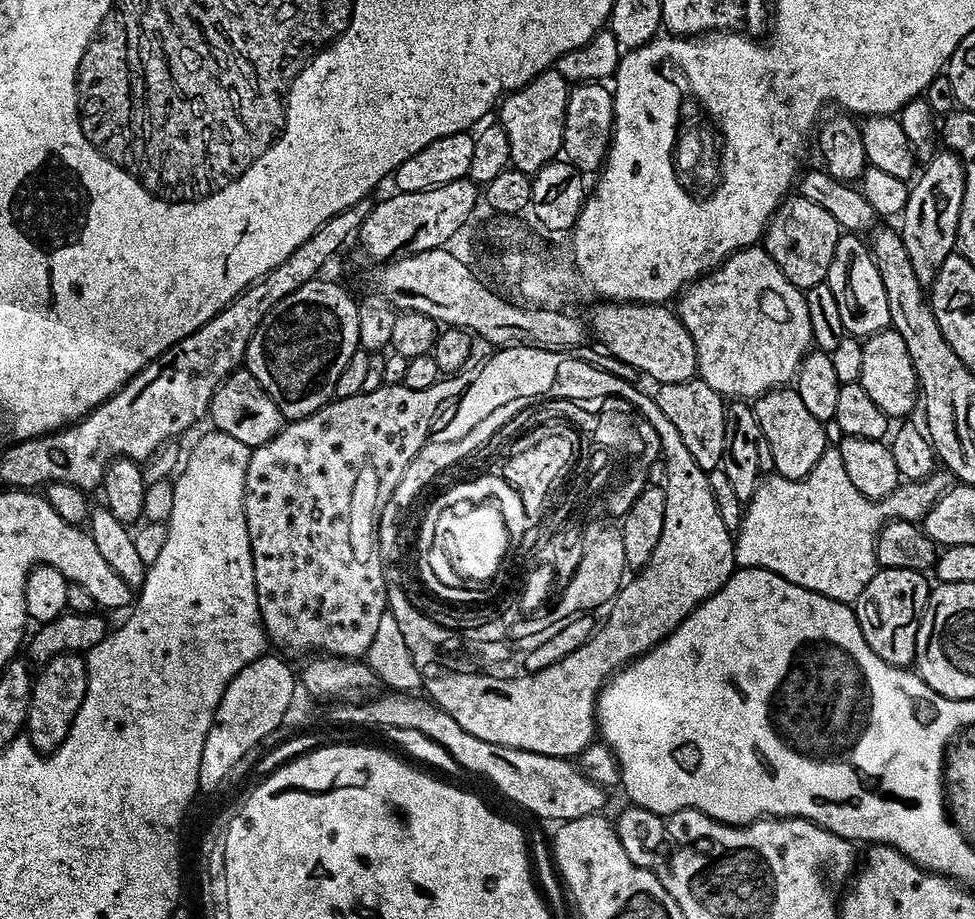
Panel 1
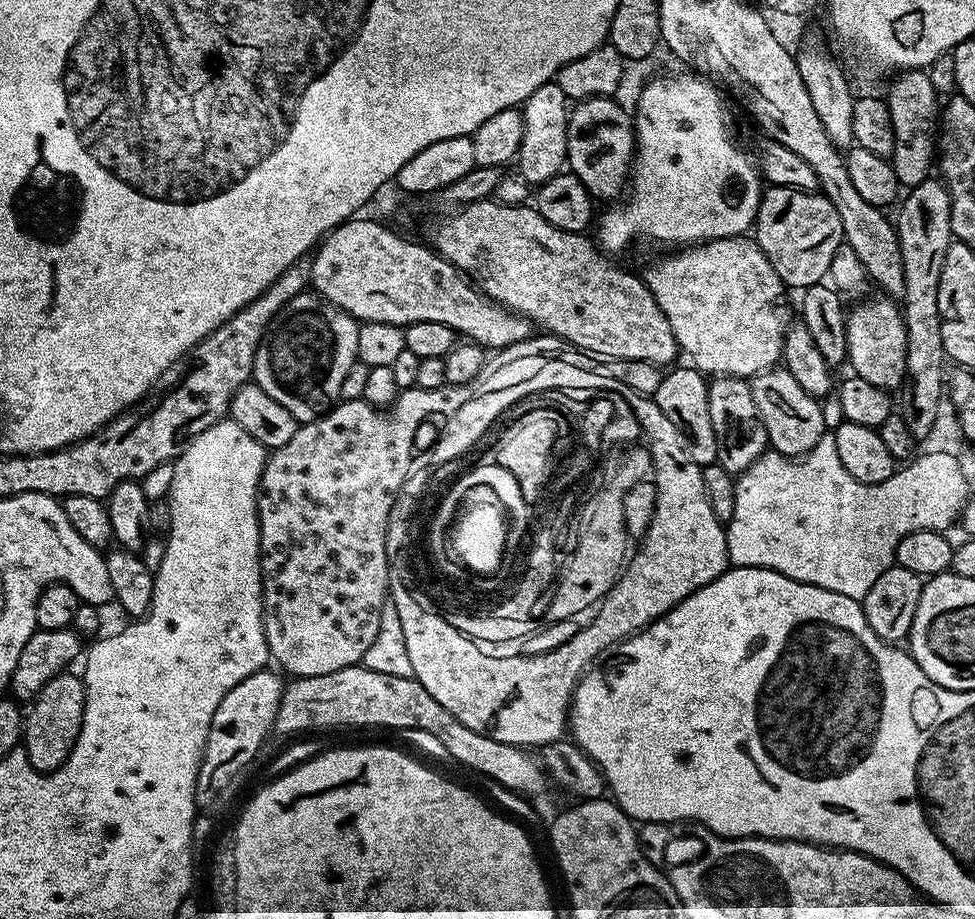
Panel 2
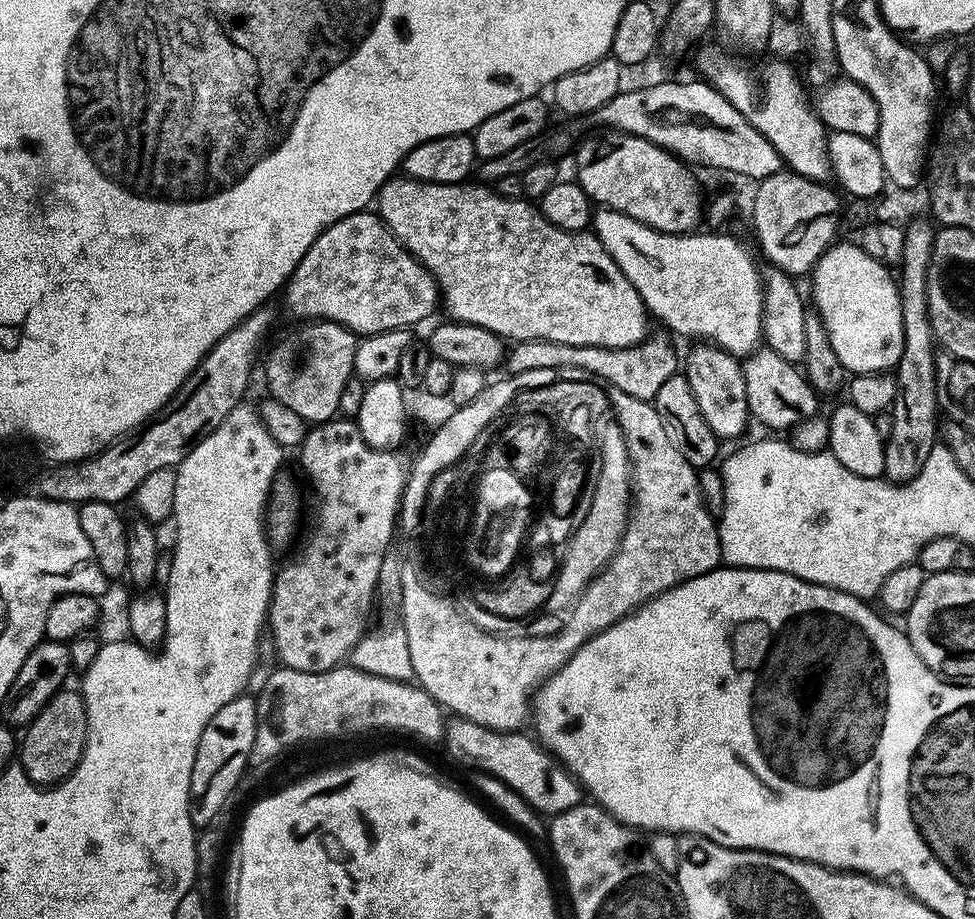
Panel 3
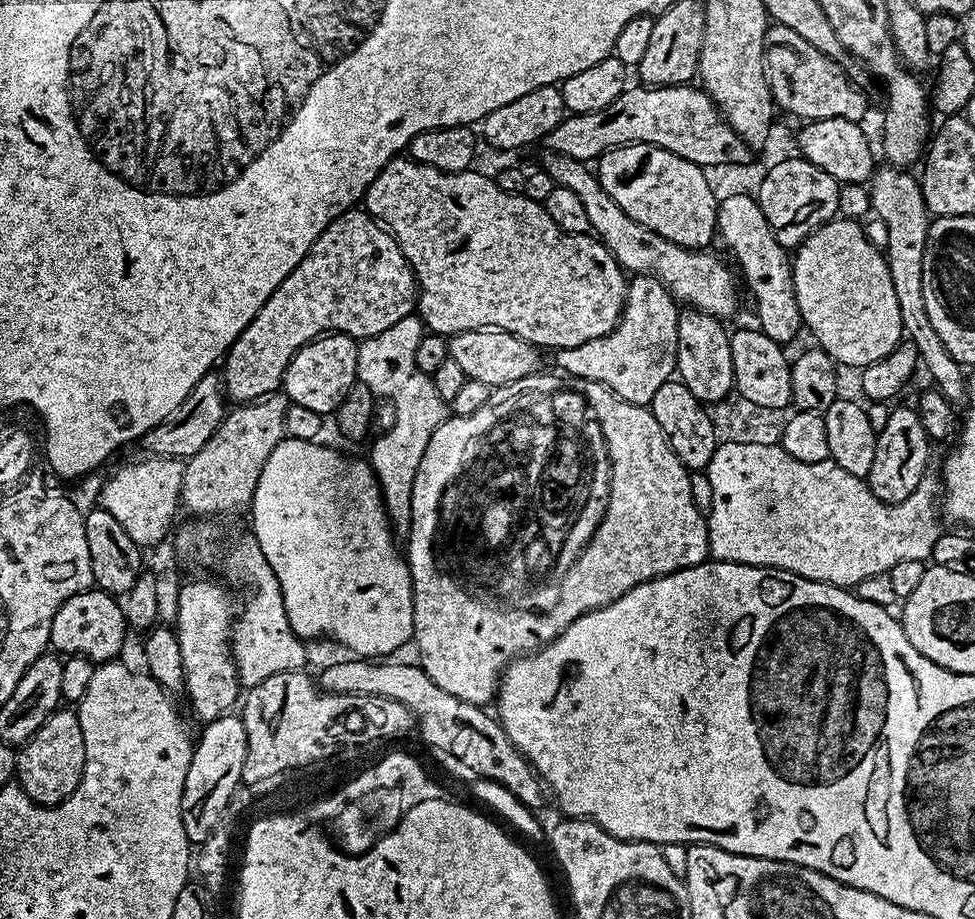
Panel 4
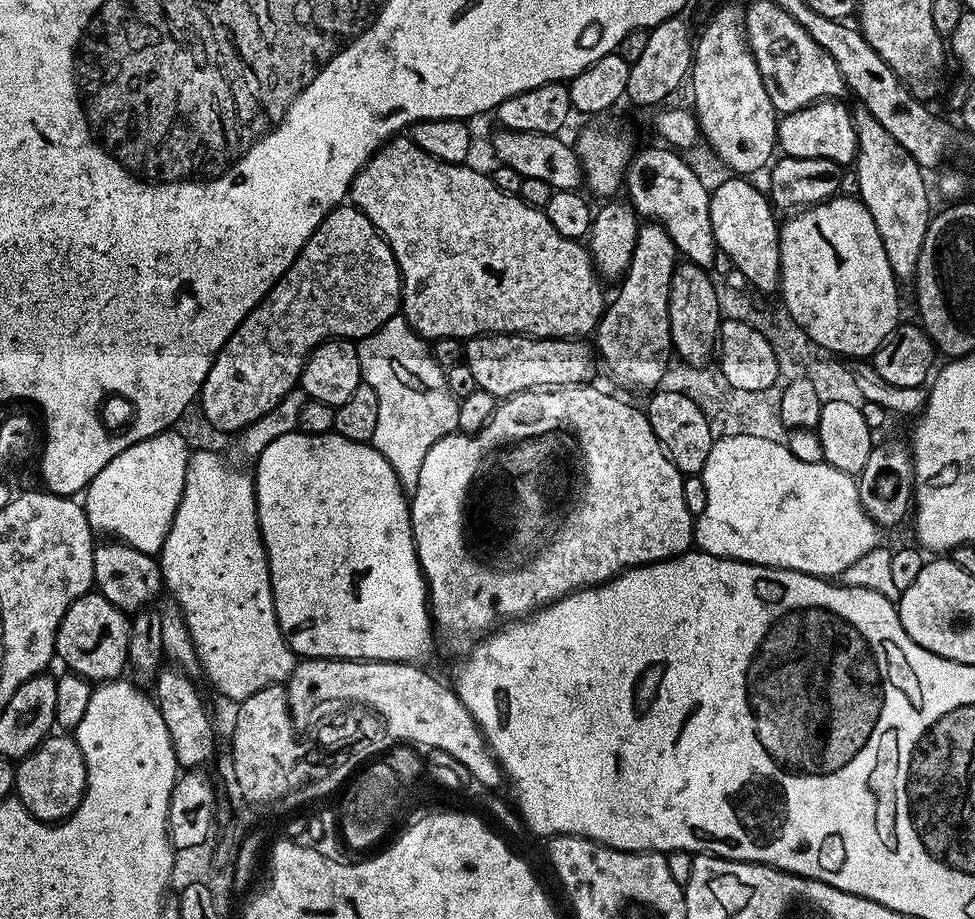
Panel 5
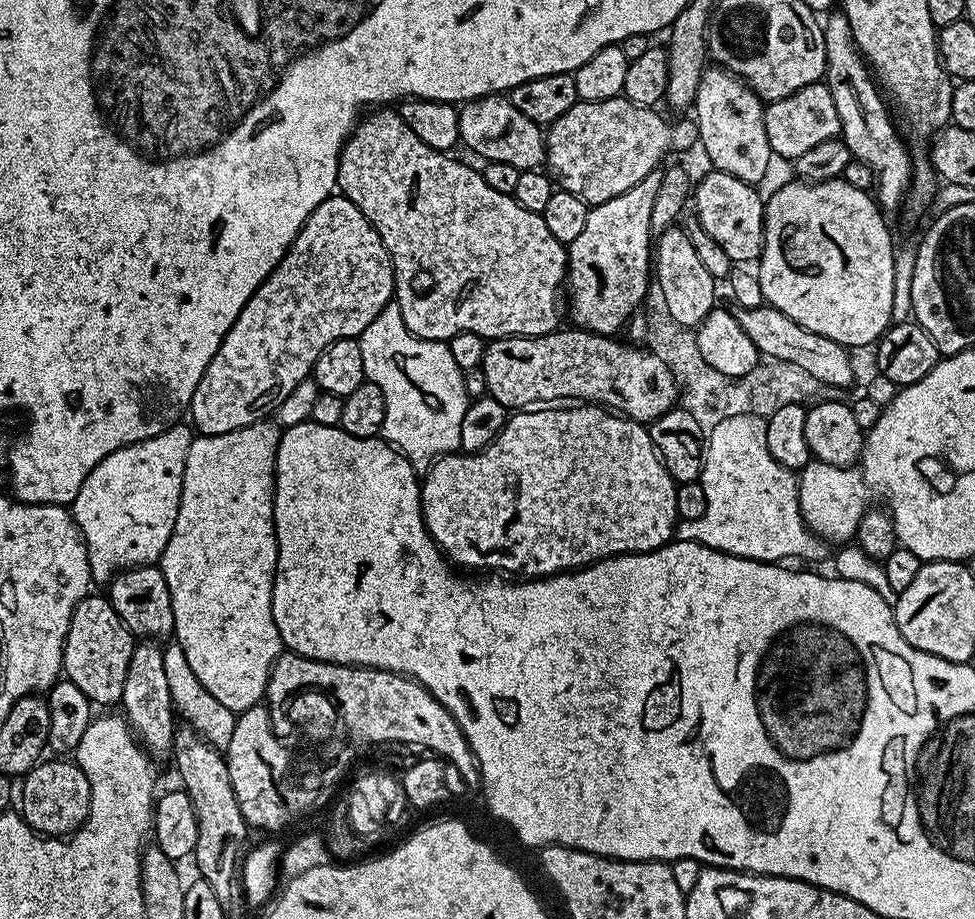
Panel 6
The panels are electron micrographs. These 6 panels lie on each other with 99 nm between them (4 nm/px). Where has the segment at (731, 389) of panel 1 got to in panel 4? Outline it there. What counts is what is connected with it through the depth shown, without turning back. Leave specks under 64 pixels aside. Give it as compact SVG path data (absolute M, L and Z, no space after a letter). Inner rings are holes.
M555 154L545 157L542 170L550 174L559 187L574 190L574 194L578 194L578 199L585 204L586 214L590 217L591 231L607 246L621 268L632 274L657 276L668 287L672 297L689 309L721 318L735 314L737 277L731 267L728 269L718 257L711 256L711 251L683 248L631 220L622 206L618 206L618 202L614 202L614 198L602 190L600 177L585 161Z

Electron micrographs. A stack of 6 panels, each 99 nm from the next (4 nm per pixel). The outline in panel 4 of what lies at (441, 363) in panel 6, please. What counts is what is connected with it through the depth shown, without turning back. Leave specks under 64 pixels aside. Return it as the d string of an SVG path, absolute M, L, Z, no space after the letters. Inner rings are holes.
M413 314L394 322L390 330L367 337L358 347L356 374L359 383L368 387L372 395L381 401L392 403L392 425L373 442L370 463L376 481L380 483L380 497L384 500L384 511L392 525L392 535L397 538L406 538L410 534L414 478L434 430L438 430L440 423L446 419L446 402L438 390L434 390L432 377L418 370L418 362L414 362L418 342L422 342L425 335L423 320Z

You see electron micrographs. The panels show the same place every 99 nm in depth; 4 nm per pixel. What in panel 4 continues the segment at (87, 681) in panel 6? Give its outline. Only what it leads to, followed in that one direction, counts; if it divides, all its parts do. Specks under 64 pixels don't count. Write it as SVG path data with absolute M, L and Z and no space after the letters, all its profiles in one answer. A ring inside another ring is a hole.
M89 590L66 598L66 602L58 606L58 614L54 614L54 622L50 626L50 644L57 653L65 657L85 656L93 662L112 662L119 657L116 655L124 648L124 632L126 633L124 609L118 603L117 597L110 592Z

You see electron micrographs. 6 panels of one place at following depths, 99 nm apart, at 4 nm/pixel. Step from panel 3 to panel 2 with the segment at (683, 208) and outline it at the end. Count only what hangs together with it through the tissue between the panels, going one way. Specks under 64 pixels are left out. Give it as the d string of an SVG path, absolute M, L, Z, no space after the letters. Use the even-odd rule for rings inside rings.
M592 96L589 100L579 101L569 111L568 114L568 162L567 167L570 169L573 176L576 176L584 185L586 186L586 190L592 197L594 197L597 201L600 200L612 200L616 195L619 194L620 191L625 191L626 185L630 180L630 169L634 163L634 153L636 150L636 130L634 127L633 117L630 115L629 109L628 112L623 108L620 104L615 104L617 101L615 99L606 97L606 96Z

